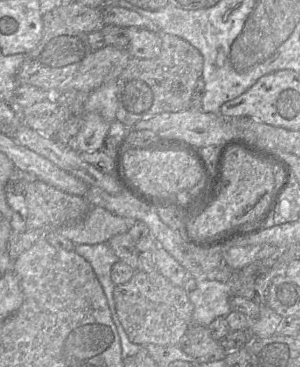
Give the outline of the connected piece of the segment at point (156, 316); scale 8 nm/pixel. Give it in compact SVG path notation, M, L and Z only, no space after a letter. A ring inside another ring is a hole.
M157 270L151 272L135 271L132 278L114 287L113 297L118 318L126 331L129 340L140 346L155 344L163 347L177 346L181 343L192 323L193 305L183 287L172 284Z

